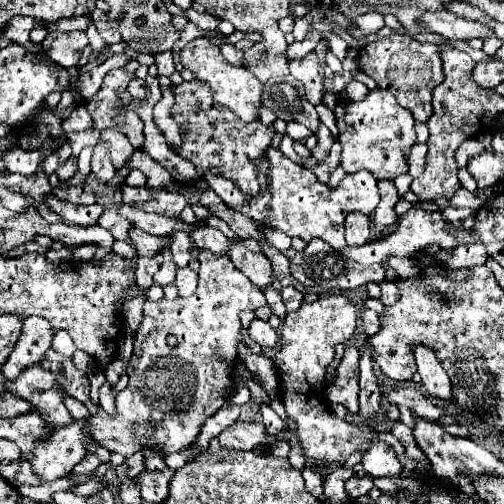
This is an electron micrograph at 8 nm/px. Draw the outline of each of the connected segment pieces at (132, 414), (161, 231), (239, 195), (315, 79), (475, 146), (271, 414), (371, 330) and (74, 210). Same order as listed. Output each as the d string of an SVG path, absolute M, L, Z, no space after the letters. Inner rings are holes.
M201 250L198 262L198 288L190 298L144 302L142 322L134 336L134 354L128 362L128 386L116 396L118 412L110 416L100 410L96 416L56 428L48 442L38 444L32 450L34 460L30 460L30 464L40 478L46 482L62 478L88 456L84 428L88 428L90 438L102 448L122 456L132 456L146 446L146 436L150 436L166 454L180 452L194 442L204 420L214 416L230 398L234 388L230 374L236 366L234 358L238 356L238 336L242 332L238 312L256 310L266 304L266 298L262 288L252 284L228 256L219 257ZM168 334L176 336L174 348L166 344Z
M120 204L118 210L120 210L122 216L128 218L128 222L136 224L138 228L142 228L144 232L154 234L154 236L166 236L166 234L170 234L172 230L180 230L180 228L186 230L186 232L190 232L190 230L194 228L194 224L184 224L180 218L170 220L168 216L146 214L146 212L142 212L142 210L138 210L138 208L132 208L132 206L128 206L128 204Z
M268 146L266 158L270 162L270 170L268 170L270 184L258 196L244 194L232 180L226 180L212 172L204 172L202 178L232 210L236 210L248 218L254 218L262 226L278 228L278 230L286 232L288 236L298 236L306 242L310 242L312 238L318 236L318 238L326 240L328 244L332 244L332 248L336 252L342 252L347 245L344 240L344 218L350 212L372 214L378 204L378 186L376 186L376 178L370 172L360 170L360 172L348 174L336 188L328 188L326 184L318 182L318 178L312 170L308 170L302 164L284 156L280 152L280 148Z
M310 52L304 60L294 60L288 64L290 68L290 74L302 82L304 90L306 90L306 98L312 102L312 104L318 104L324 96L324 90L322 90L322 78L324 78L324 70L316 58L314 52Z
M468 138L456 150L454 158L459 168L466 167L468 161L475 155L480 154L485 147L477 138Z
M261 404L261 413L263 423L269 434L277 436L279 432L287 427L286 422L284 422L274 411L272 411L270 406Z
M365 309L362 313L365 335L371 337L380 329L379 315L371 309Z
M48 194L44 196L44 204L54 210L56 214L60 214L64 218L64 222L68 224L78 224L78 226L90 226L90 224L96 224L98 218L102 216L102 212L106 210L106 206L102 204L90 204L90 206L84 206L84 204L72 204L68 200L60 200L58 196L54 194Z

